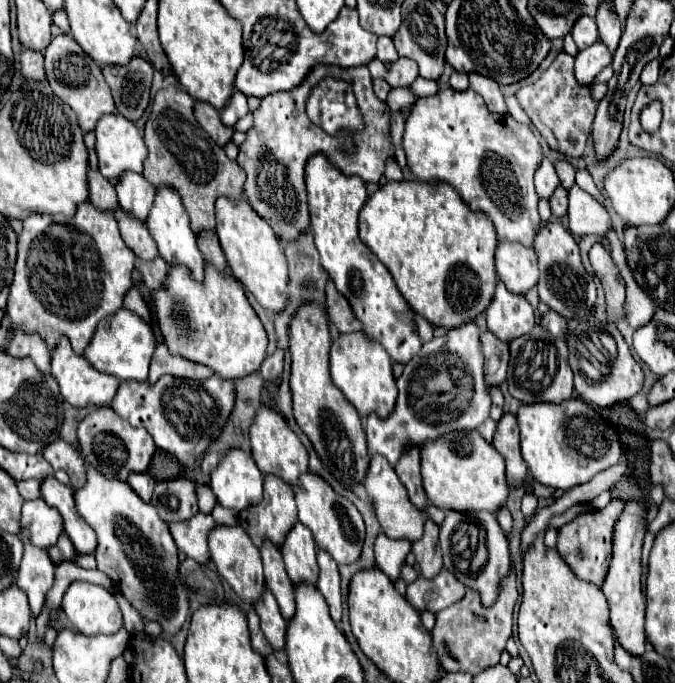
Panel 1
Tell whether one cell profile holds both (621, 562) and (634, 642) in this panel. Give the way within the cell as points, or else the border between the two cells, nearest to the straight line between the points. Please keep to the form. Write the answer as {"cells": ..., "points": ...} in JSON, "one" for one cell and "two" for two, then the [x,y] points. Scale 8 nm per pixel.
{"cells":"one","points":[[629,602]]}

